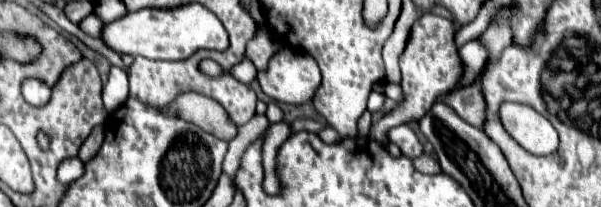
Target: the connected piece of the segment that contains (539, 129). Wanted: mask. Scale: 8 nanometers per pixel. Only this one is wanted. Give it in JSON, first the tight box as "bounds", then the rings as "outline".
{"bounds":[499,103,559,153],"outline":[[[502,103],[499,117],[504,129],[530,153],[554,153],[559,137],[556,129],[528,105]]]}

